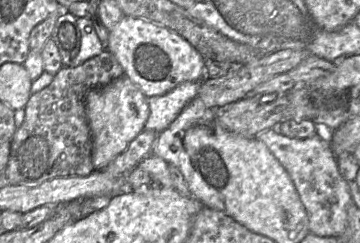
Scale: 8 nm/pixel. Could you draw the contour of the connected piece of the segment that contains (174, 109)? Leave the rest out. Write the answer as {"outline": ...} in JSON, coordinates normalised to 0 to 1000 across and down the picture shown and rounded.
{"outline":[[[567,313],[561,333],[514,337],[456,391],[411,403],[417,469],[400,535],[447,547],[467,527],[511,440],[547,399],[569,329]]]}

